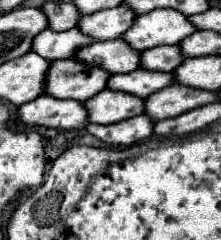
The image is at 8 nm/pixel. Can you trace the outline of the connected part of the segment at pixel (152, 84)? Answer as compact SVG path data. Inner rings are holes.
M132 70L130 74L110 74L106 88L114 92L126 92L138 98L146 98L172 84L172 74L158 74L150 70Z

